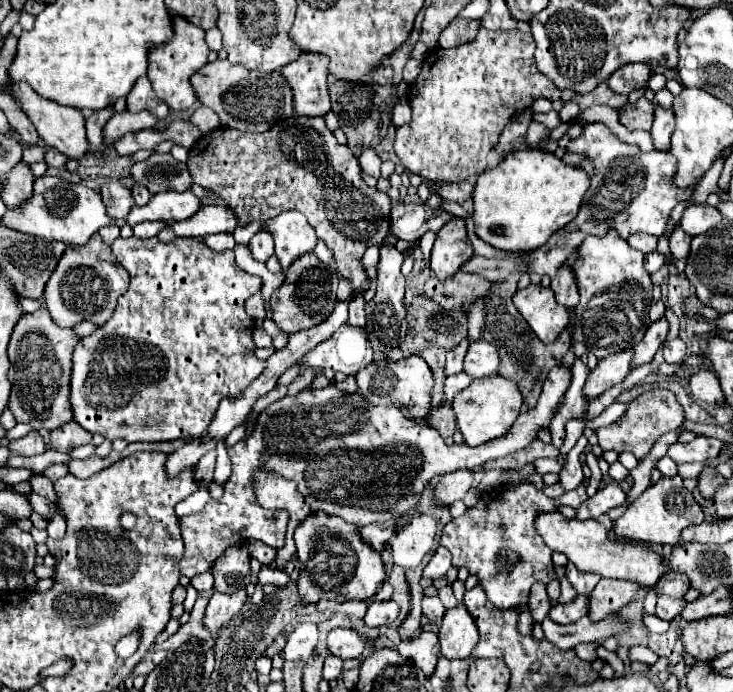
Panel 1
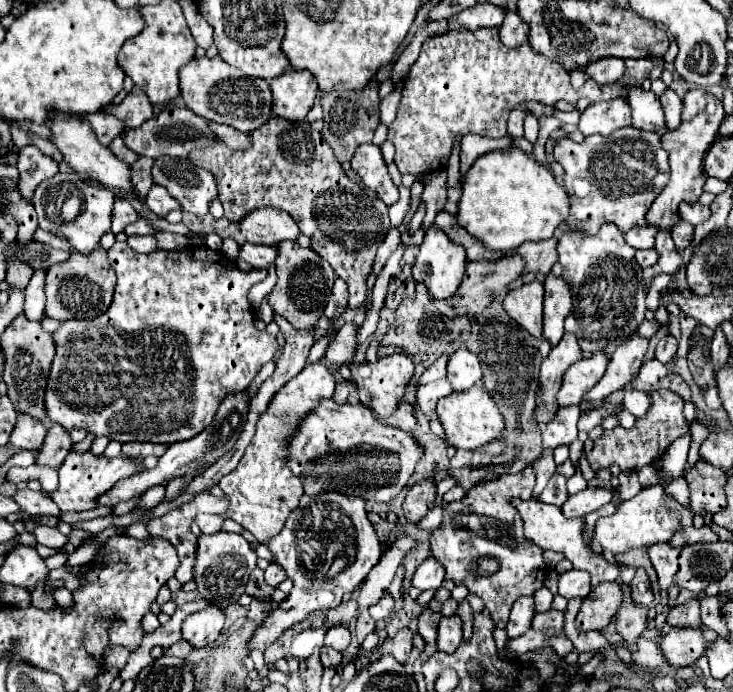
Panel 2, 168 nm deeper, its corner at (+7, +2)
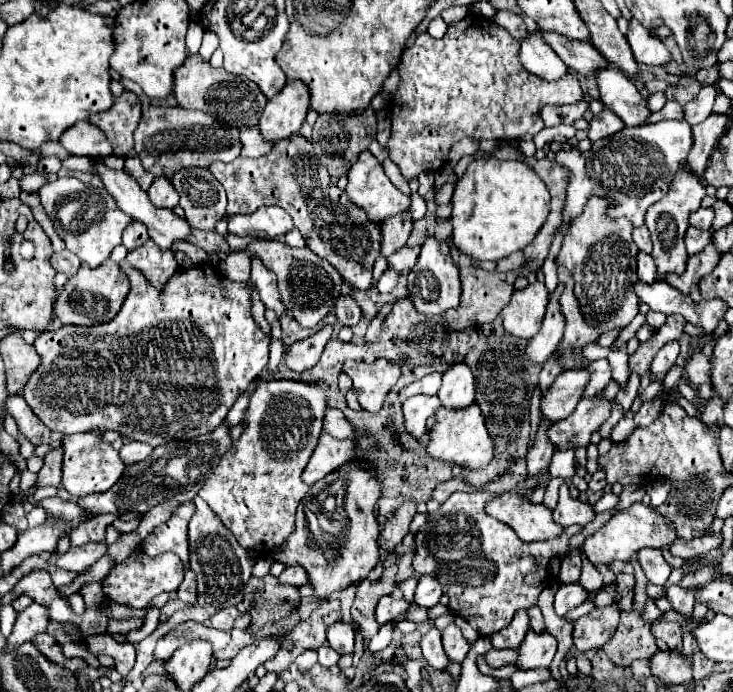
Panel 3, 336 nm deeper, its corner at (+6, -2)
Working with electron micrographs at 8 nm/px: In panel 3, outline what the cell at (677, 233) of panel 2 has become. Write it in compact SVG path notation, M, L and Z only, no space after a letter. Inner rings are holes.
M689 226L687 232L685 232L685 246L687 246L689 256L701 252L701 248L705 248L709 244L709 240L711 240L709 230L697 230L697 228Z

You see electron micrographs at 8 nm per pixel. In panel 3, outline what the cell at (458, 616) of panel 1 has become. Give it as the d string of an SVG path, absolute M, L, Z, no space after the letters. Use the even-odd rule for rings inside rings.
M449 624L445 630L443 630L443 648L445 648L445 654L449 656L451 662L463 662L467 652L469 652L469 642L463 638L461 630L455 626L455 624Z

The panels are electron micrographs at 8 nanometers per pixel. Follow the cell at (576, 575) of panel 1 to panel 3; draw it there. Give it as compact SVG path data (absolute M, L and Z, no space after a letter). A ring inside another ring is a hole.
M561 584L561 588L555 594L555 612L557 616L565 616L569 610L577 608L581 602L585 602L589 592L579 584Z

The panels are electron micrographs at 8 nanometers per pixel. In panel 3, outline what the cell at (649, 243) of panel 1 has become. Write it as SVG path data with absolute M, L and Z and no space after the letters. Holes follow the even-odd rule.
M645 226L633 228L633 242L639 246L641 252L651 252L651 240L649 240L649 230Z

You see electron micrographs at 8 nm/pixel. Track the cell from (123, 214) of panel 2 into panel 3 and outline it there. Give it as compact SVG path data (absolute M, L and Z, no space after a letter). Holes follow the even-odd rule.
M133 220L133 222L129 224L129 228L125 228L125 232L123 232L123 246L129 248L129 250L139 248L145 240L149 240L147 228L145 228L139 220Z

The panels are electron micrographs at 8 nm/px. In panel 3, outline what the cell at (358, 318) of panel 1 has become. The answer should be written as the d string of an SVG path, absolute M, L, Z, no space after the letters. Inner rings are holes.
M301 134L277 140L273 150L261 158L237 158L229 164L217 162L209 172L223 184L229 204L227 216L251 214L261 206L281 206L289 212L307 248L331 262L353 288L371 286L373 264L381 252L381 224L371 224L369 216L349 200L347 192L331 182L327 168L313 150L313 142Z

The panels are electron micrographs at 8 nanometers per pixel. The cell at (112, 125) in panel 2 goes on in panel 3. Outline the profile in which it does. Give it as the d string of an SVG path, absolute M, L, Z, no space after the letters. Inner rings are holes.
M77 122L73 128L67 128L65 134L61 134L63 148L73 156L109 156L111 148L105 140L105 132L89 122Z

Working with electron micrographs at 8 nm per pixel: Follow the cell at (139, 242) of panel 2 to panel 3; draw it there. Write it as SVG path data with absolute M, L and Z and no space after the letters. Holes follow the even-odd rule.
M147 240L141 248L131 250L127 254L127 260L133 268L145 272L147 280L155 288L163 288L167 278L179 268L175 254L171 250L165 252L165 250L157 248L157 244L153 244L153 240Z

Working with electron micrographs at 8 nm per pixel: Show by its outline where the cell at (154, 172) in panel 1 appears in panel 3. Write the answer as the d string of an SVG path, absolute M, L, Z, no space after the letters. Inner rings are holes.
M183 168L171 176L171 184L181 196L179 206L185 210L185 220L189 222L189 226L199 230L213 230L215 222L225 216L225 188L221 188L221 182L215 180L215 176L207 168Z

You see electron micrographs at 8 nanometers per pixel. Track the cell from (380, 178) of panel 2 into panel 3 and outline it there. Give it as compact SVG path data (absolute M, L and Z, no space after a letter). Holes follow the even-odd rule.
M363 150L357 162L349 170L349 184L347 194L349 198L367 210L369 220L381 222L397 212L403 212L409 206L409 196L401 194L385 176L383 166L379 160L369 152Z

